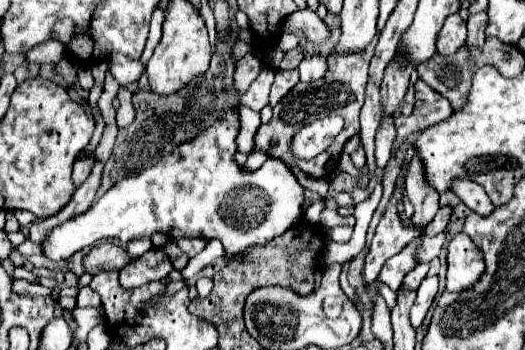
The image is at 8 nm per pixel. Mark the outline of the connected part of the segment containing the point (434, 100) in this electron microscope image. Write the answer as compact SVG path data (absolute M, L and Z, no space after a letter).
M421 80L415 82L415 98L417 98L415 112L409 118L405 118L405 116L395 118L397 138L393 142L393 150L400 147L411 135L411 132L425 130L425 128L433 126L435 122L443 122L445 118L449 118L449 114L453 114L449 100L443 98L441 94L437 94L433 88L429 88Z

